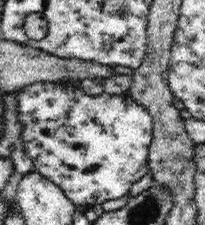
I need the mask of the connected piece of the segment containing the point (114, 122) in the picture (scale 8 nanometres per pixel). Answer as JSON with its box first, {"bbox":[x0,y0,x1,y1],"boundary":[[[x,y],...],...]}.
{"bbox":[16,82,153,208],"boundary":[[[37,82],[21,89],[16,101],[17,119],[23,125],[23,148],[33,161],[35,170],[59,186],[79,208],[122,198],[131,191],[135,182],[150,173],[148,154],[153,138],[153,120],[144,106],[133,100],[128,92],[121,96],[107,93],[93,96],[81,88]]]}

